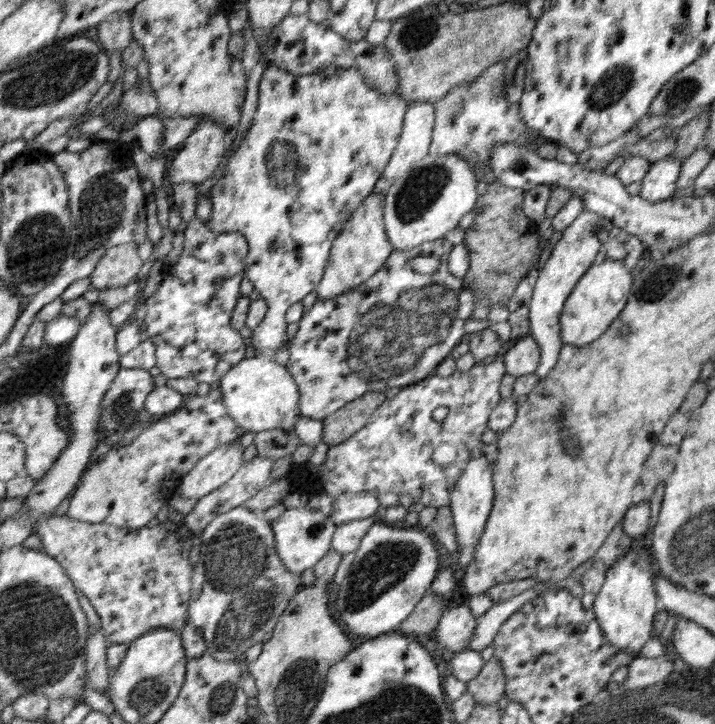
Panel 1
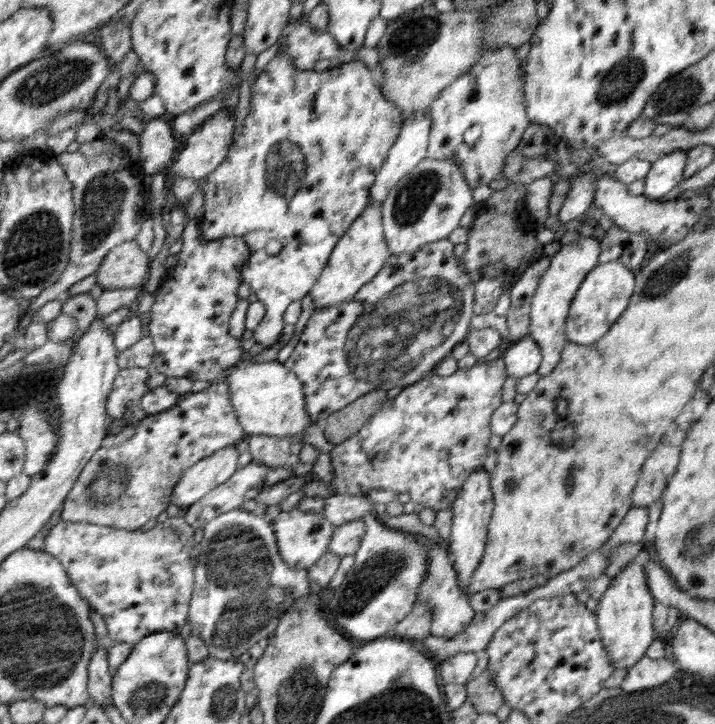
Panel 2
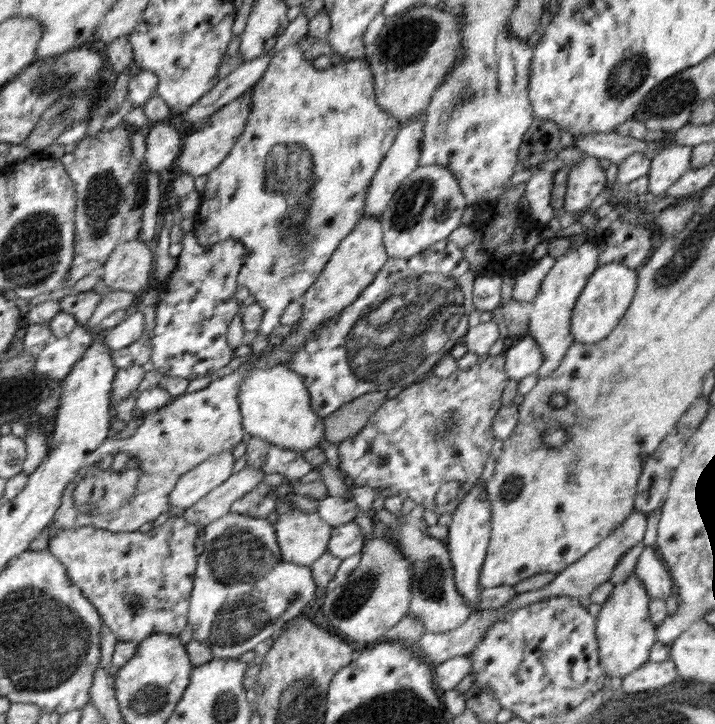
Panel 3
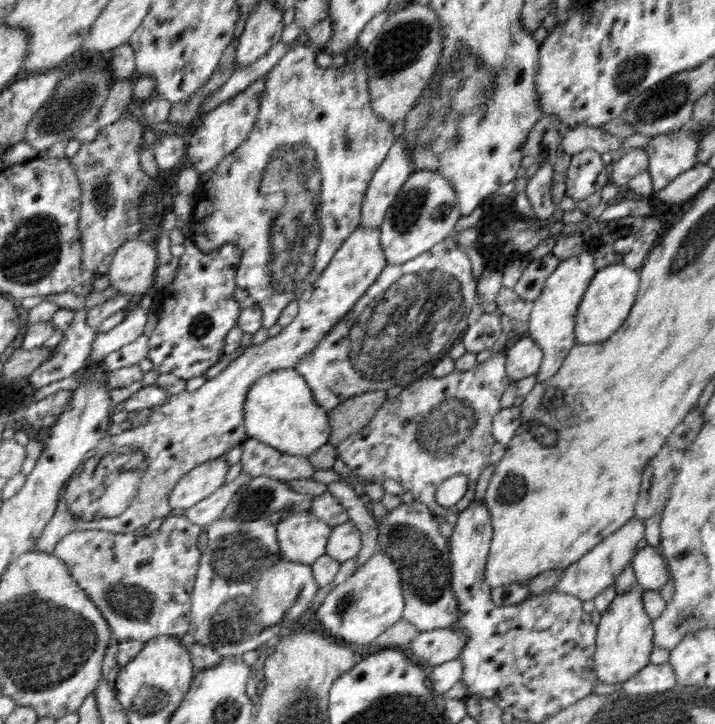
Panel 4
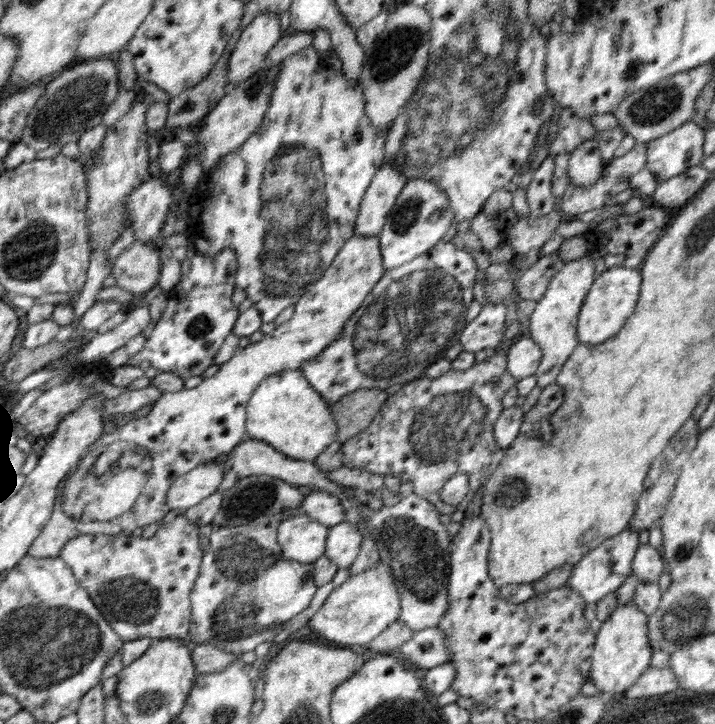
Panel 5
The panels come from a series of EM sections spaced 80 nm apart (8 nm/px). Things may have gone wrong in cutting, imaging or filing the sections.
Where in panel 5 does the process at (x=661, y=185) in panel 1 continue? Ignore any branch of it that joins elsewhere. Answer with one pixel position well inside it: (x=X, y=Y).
(x=669, y=157)

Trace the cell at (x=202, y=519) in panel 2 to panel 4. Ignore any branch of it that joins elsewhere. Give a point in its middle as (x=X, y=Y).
(x=204, y=513)

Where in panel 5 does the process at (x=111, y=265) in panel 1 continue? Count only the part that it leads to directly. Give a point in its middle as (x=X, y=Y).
(x=137, y=269)

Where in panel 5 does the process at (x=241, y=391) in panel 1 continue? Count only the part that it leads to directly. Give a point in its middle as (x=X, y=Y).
(x=286, y=410)

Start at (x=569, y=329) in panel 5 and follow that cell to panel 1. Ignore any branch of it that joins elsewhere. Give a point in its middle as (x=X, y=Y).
(x=573, y=252)

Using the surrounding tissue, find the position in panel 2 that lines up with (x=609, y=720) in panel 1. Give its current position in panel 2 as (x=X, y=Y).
(x=609, y=720)

